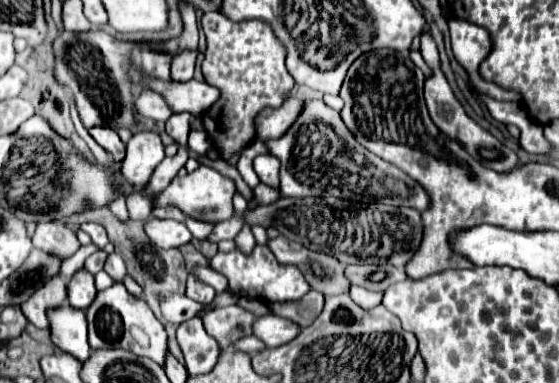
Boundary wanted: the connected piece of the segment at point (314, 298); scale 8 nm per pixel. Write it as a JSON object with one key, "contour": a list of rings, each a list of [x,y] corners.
{"contour":[[[311,290],[295,302],[271,302],[267,306],[271,308],[273,316],[281,316],[281,318],[287,318],[287,320],[299,324],[299,326],[307,326],[323,310],[323,296],[315,290]]]}

